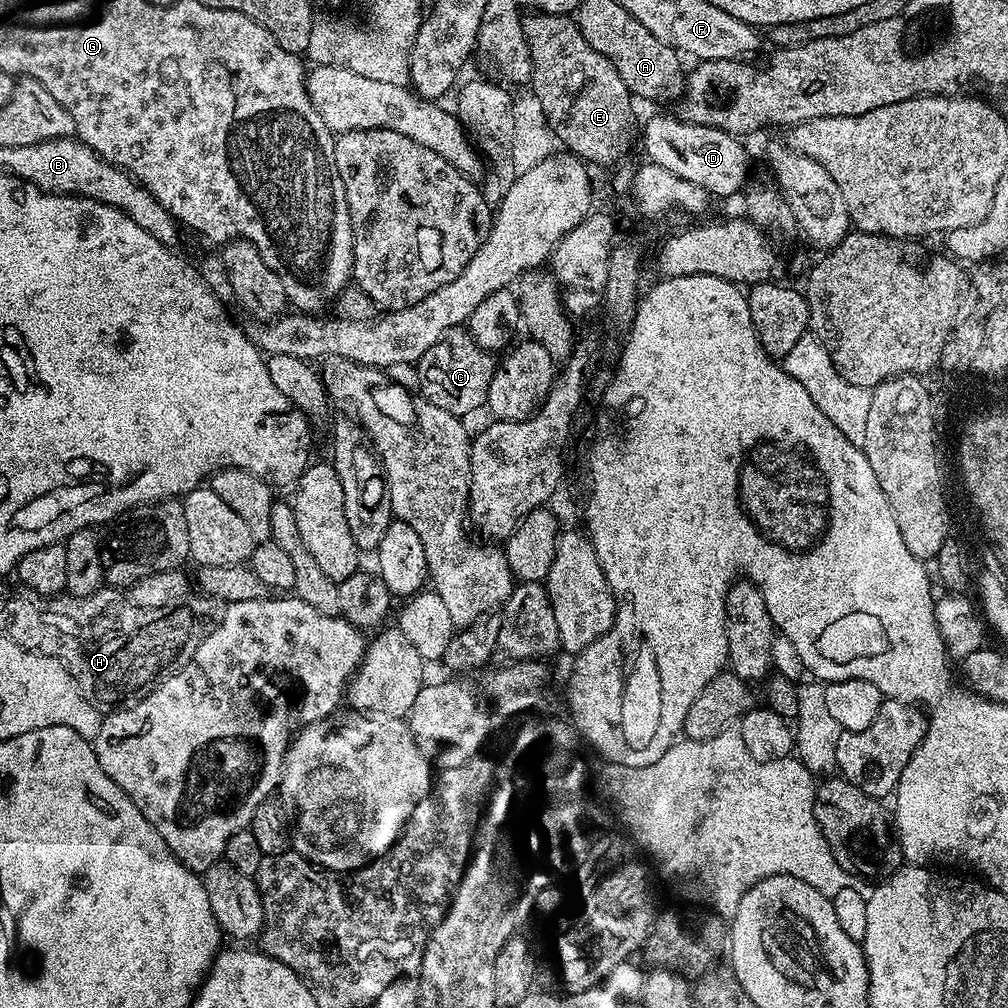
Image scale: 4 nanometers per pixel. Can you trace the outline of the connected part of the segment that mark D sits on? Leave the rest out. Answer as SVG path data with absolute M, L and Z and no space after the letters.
M652 116L644 128L645 157L651 163L702 186L712 198L731 198L749 183L748 152L737 137L714 126L698 126L672 116Z

